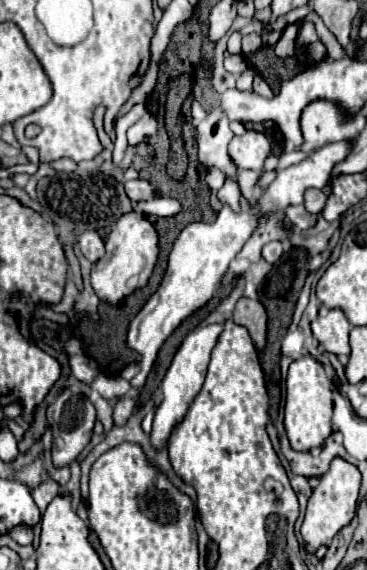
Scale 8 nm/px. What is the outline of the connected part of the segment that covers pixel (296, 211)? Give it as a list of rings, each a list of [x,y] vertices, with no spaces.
[[[303,204],[285,208],[285,216],[287,216],[287,218],[289,218],[297,228],[309,228],[309,226],[313,226],[315,220],[317,220],[313,214],[309,214],[309,212],[305,210]]]

